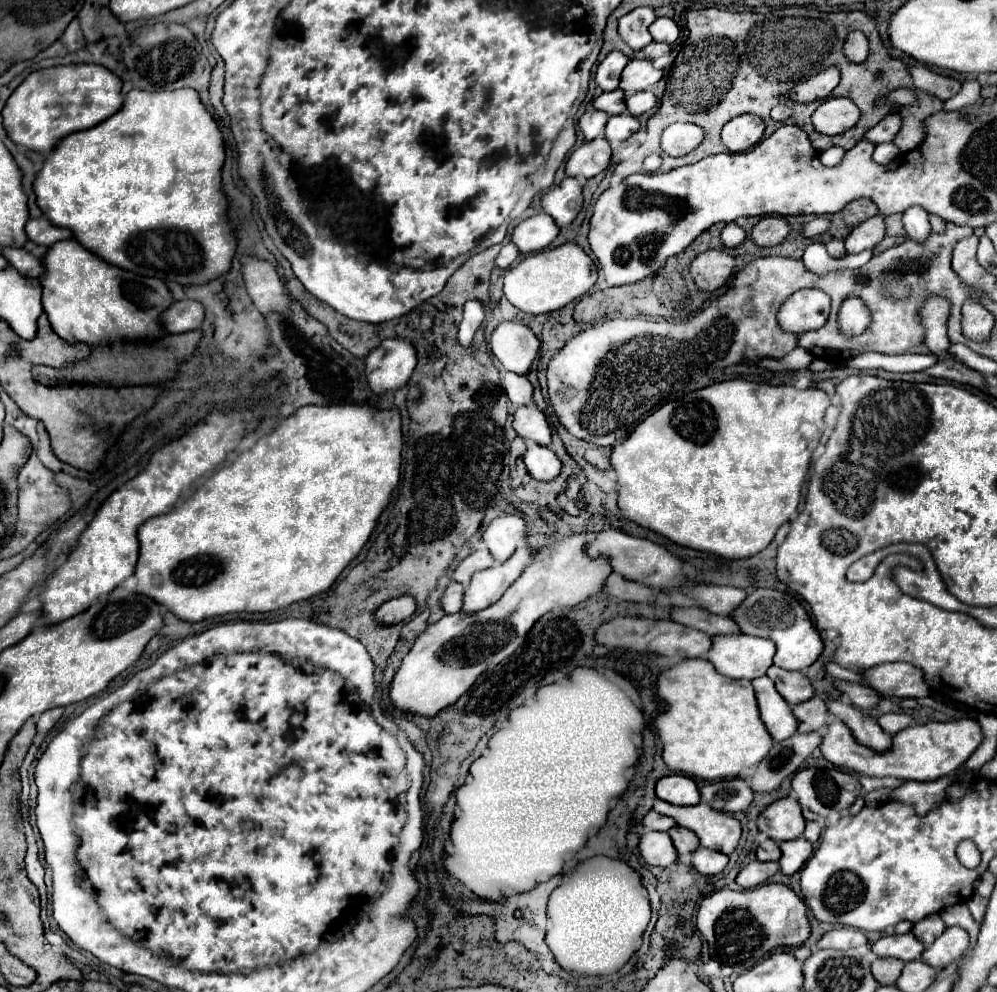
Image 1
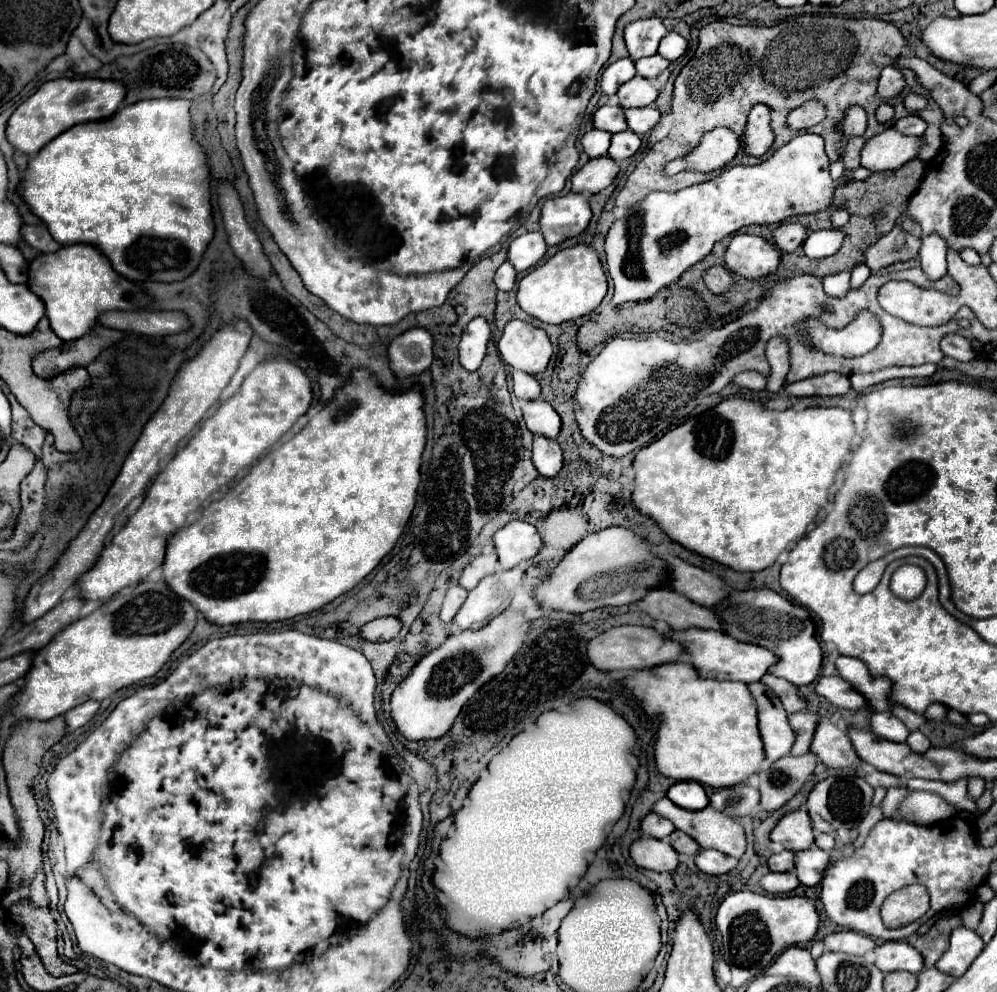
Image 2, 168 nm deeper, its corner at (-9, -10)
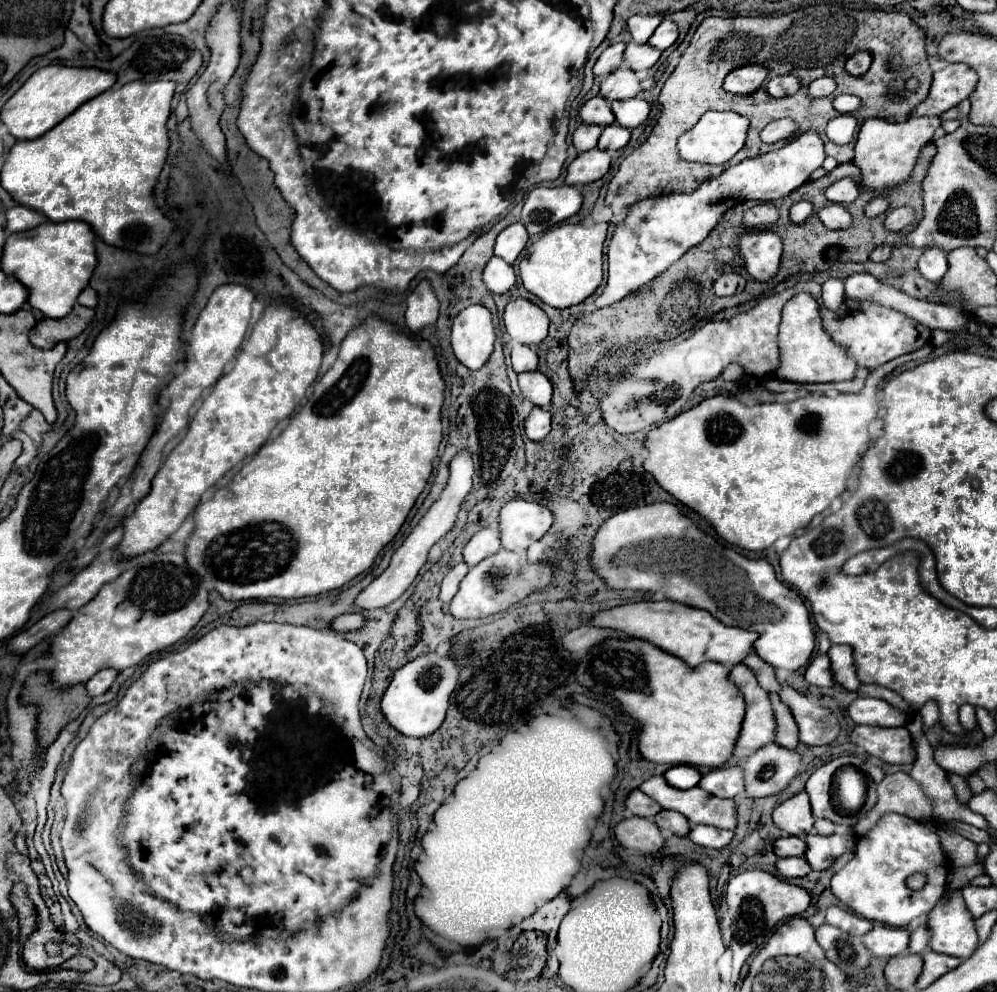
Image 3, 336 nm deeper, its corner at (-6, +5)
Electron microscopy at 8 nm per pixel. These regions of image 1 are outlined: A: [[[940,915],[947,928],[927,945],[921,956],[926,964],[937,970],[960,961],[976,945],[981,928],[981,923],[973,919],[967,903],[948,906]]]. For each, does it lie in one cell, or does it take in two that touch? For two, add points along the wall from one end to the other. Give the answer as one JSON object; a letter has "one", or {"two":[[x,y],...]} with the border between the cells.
{"A":{"two":[[947,927],[954,925],[961,927],[968,935],[969,948]]}}

